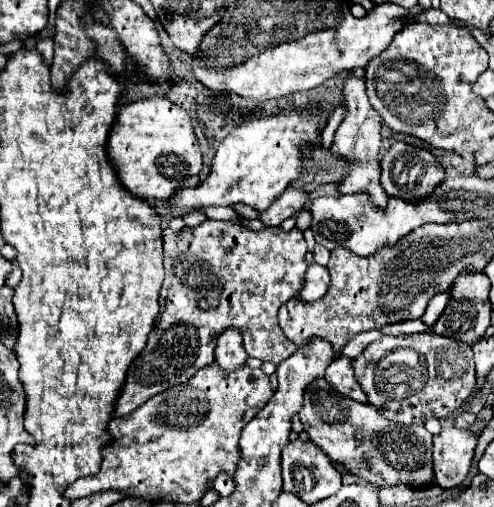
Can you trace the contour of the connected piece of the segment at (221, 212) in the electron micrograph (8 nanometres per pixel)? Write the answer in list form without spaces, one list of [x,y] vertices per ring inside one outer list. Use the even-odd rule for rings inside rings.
[[[208,207],[208,209],[204,209],[204,213],[210,219],[216,219],[216,221],[230,221],[230,223],[236,223],[236,225],[242,223],[240,215],[232,207]]]

